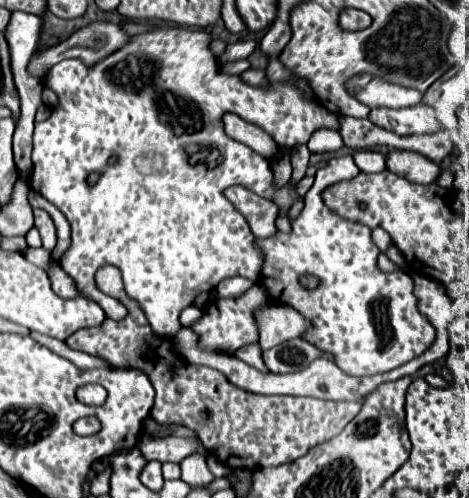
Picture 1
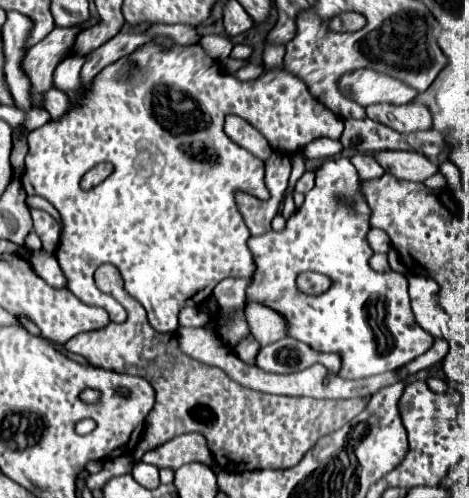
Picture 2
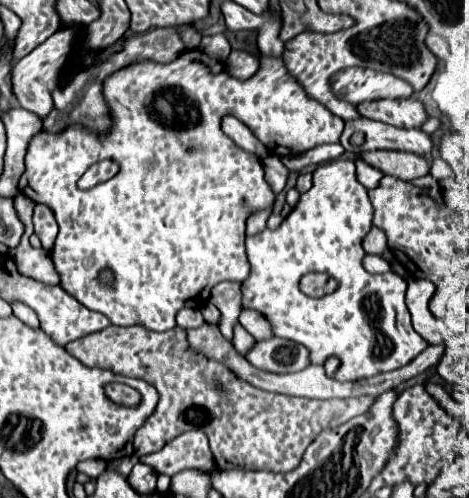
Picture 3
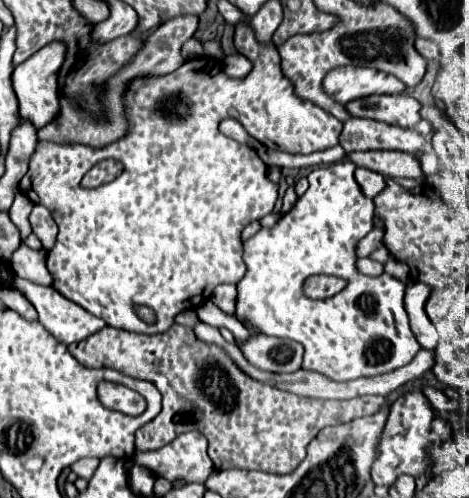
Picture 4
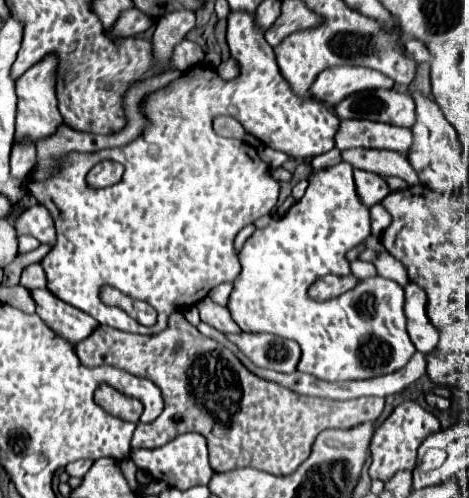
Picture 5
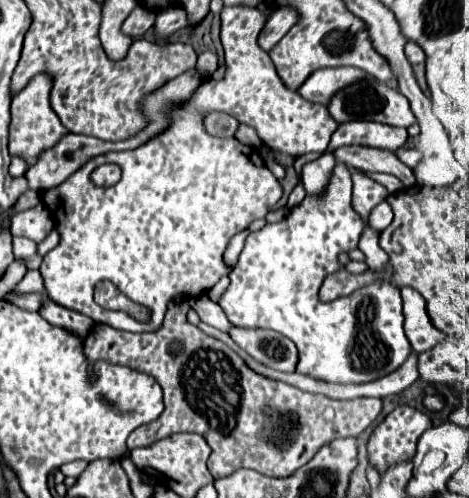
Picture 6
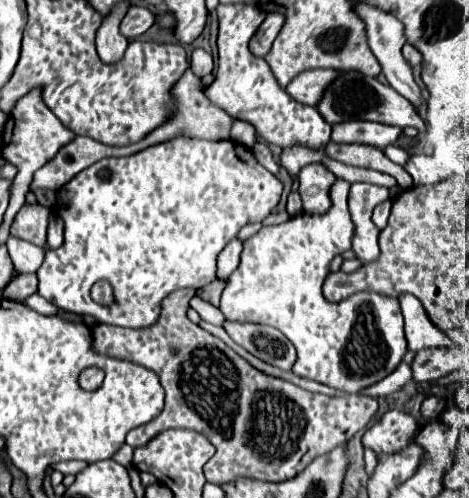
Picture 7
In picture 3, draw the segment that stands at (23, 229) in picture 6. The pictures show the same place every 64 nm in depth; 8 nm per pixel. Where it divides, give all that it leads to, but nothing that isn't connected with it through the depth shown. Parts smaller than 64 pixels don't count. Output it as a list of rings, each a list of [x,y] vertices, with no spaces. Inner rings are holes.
[[[36,204],[32,222],[34,222],[34,234],[42,240],[44,250],[52,250],[58,234],[58,222],[54,218],[54,212],[44,204]]]

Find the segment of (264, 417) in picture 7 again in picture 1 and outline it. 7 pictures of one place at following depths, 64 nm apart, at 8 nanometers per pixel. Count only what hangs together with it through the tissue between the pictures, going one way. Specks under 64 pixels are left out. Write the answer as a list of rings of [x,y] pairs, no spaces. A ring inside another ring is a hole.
[[[100,268],[96,274],[96,284],[106,294],[124,300],[128,306],[128,316],[120,322],[106,318],[102,326],[82,328],[80,332],[74,332],[66,344],[72,350],[104,356],[104,360],[114,364],[114,368],[122,366],[146,372],[156,390],[156,402],[150,416],[162,424],[176,422],[192,428],[202,438],[206,450],[216,454],[218,460],[232,470],[258,470],[292,462],[304,456],[312,446],[338,436],[360,410],[360,402],[262,396],[236,388],[222,376],[222,372],[184,362],[184,358],[174,350],[170,338],[156,336],[144,320],[144,314],[138,310],[138,304],[124,296],[120,272],[116,268]]]

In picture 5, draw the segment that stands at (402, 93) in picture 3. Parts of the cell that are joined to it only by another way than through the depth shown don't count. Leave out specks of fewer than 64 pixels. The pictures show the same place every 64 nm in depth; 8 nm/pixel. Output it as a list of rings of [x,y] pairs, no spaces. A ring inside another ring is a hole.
[[[336,66],[320,72],[316,78],[316,88],[312,94],[328,104],[340,104],[340,100],[364,92],[364,90],[378,90],[378,88],[394,88],[394,80],[372,70],[372,68],[352,68],[352,66]]]

